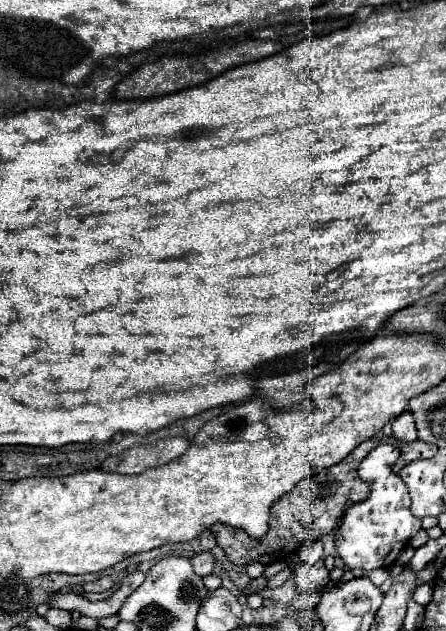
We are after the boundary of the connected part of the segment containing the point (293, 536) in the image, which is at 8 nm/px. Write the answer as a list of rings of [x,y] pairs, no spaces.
[[[350,454],[340,464],[330,466],[328,470],[296,484],[296,488],[292,488],[292,492],[288,492],[284,498],[280,498],[272,504],[270,530],[260,540],[254,540],[254,538],[246,536],[244,530],[228,526],[228,524],[214,524],[210,528],[210,532],[214,534],[218,546],[224,550],[226,558],[236,566],[248,566],[252,562],[260,562],[260,564],[268,566],[278,560],[284,560],[284,556],[296,552],[304,542],[318,540],[326,534],[332,534],[338,528],[346,508],[368,498],[370,488],[366,486],[366,482],[362,482],[356,476],[358,464],[360,464],[360,458],[354,458]]]

